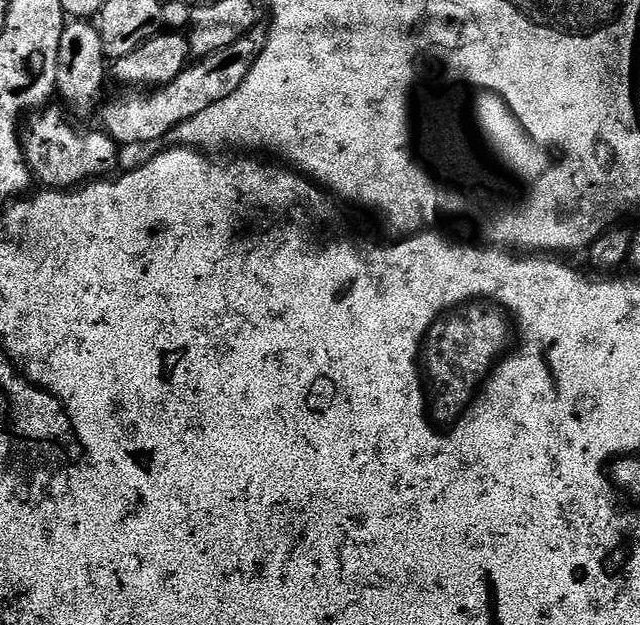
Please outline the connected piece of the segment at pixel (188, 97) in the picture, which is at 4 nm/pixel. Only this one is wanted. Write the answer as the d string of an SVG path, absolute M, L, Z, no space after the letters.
M263 26L251 28L242 38L230 42L230 46L222 46L222 50L214 50L214 54L201 56L188 67L181 70L178 78L169 84L161 84L159 88L151 90L124 90L121 96L105 103L103 131L108 137L121 146L127 144L152 144L164 135L171 133L179 124L186 122L186 118L194 118L194 114L202 114L214 102L222 102L222 98L230 98L246 74L258 62L262 50L268 41L269 29Z

